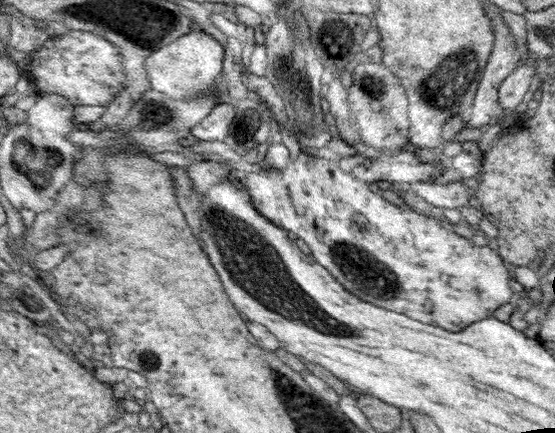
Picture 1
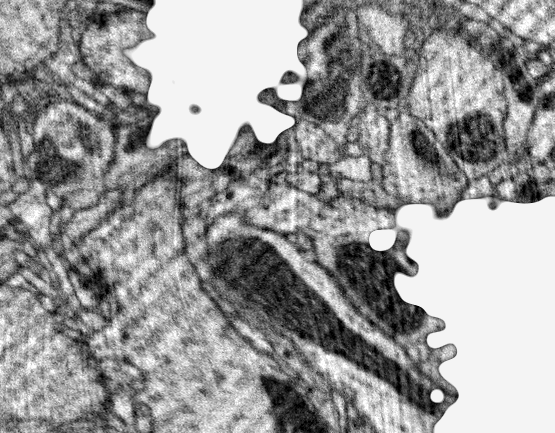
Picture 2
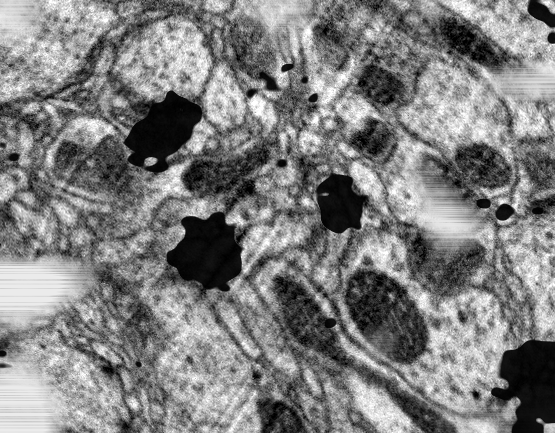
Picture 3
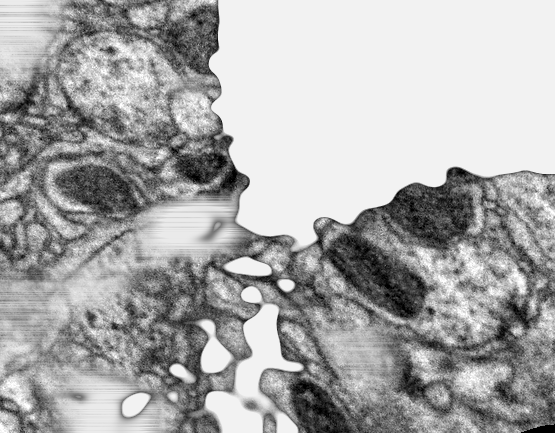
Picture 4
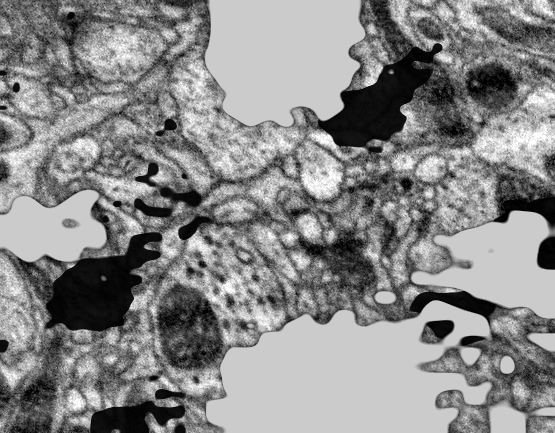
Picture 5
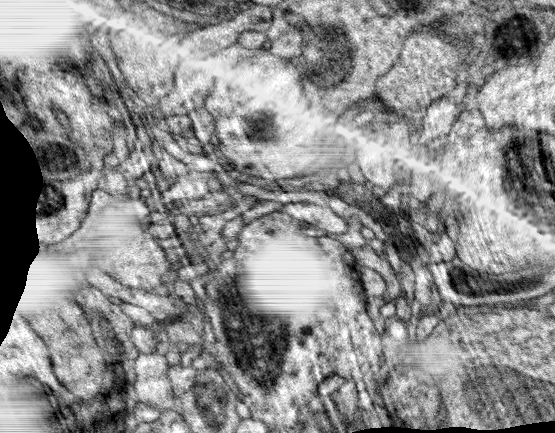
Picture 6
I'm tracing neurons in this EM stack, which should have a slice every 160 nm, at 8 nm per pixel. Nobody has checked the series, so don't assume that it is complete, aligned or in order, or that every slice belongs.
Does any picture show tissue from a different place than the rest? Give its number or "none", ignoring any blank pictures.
none

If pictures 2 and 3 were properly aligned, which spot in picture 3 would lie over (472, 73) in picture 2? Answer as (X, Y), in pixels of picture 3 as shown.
(464, 85)

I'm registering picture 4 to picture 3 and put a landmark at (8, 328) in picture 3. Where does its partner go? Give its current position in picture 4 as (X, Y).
(9, 348)

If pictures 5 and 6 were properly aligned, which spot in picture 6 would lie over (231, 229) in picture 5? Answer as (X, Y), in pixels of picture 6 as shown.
(280, 210)

